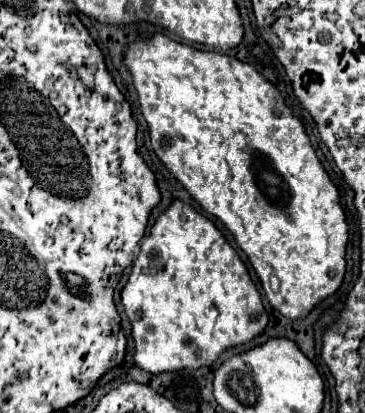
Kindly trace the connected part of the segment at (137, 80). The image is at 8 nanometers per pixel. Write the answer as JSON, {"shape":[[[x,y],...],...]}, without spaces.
{"shape":[[[154,34],[150,40],[130,42],[124,62],[126,62],[126,66],[128,66],[128,70],[134,78],[134,86],[136,86],[138,100],[140,100],[140,110],[142,110],[142,116],[146,118],[146,122],[148,122],[150,140],[152,140],[152,148],[154,148],[156,156],[184,184],[184,188],[198,200],[198,204],[204,208],[204,212],[216,216],[228,228],[228,232],[234,236],[240,250],[248,256],[254,272],[258,274],[262,288],[264,288],[264,294],[266,294],[268,302],[272,304],[272,308],[278,310],[282,316],[290,318],[292,322],[304,320],[322,300],[332,296],[344,280],[348,224],[346,224],[344,210],[340,206],[338,190],[332,184],[326,170],[322,168],[302,122],[292,114],[292,110],[286,106],[282,94],[278,92],[278,88],[272,82],[268,82],[254,66],[240,62],[234,56],[226,56],[226,54],[218,54],[218,52],[198,52],[196,48],[178,44],[164,34]]]}

